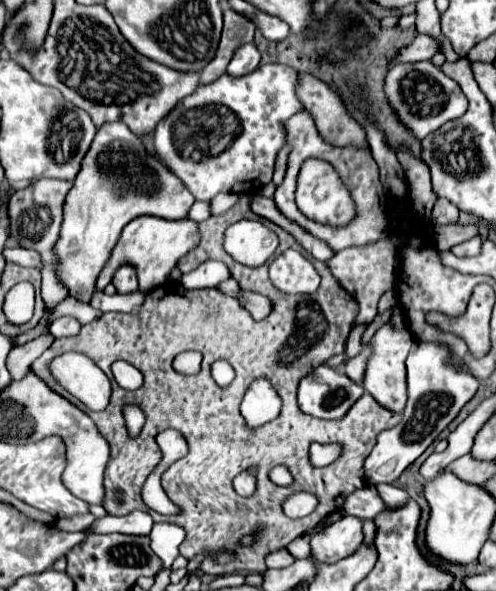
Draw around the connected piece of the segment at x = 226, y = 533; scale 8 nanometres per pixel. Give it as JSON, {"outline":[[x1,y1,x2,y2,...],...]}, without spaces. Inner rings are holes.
{"outline":[[238,195,238,203,230,211,226,211,226,213,222,213,218,217,208,217,206,221,202,221,198,225,200,243,188,255,184,255,178,261,178,267,198,267,202,261,208,261,208,259,224,261,228,265,232,277,240,283,242,289,256,291,256,293,262,293,262,295,270,297,274,309,272,309,272,313,264,321,258,323,252,317,248,317,248,311,242,309,240,303,234,297,228,297,228,295,224,295,218,289,192,289,192,291,188,291,188,289,180,287,178,283,160,285,158,289,152,289,146,295,146,301,142,303,142,307,140,307,140,311,136,315,132,315,132,313,104,313,104,317,100,317,98,321,84,325,82,331,74,339,58,339,56,343,52,343,52,347,40,359,36,359,34,365,32,365,32,369,38,371,38,377,44,377,44,381,50,383,50,373,48,373,50,361,56,355,62,355,62,353,68,353,68,351,78,351,78,353,88,355,100,369,106,371,106,375,110,377,110,383,112,383,110,403,100,413,94,413,94,411,88,409,88,415,94,419,94,423,98,425,100,433,110,443,110,461,108,461,106,479,104,479,104,485,106,485,104,507,106,507,106,511,110,515,128,515,128,513,140,509,140,511,150,513,154,517,154,521,170,521,170,523,176,523,176,525,184,527,186,529,186,541,180,545,180,555,184,555,186,559,192,559,198,553,204,555,204,553,212,553,212,551,218,551,218,549,232,549,236,555,234,555,234,559,228,565,216,565,210,555,204,555,204,561,200,563,200,569,202,569,202,573,210,573,210,575,228,575,228,573,234,573,234,571,236,573,238,571,264,573,266,571,264,557,270,551,278,551,278,549,286,547,290,541,294,541,296,537,304,535,308,529,316,527,326,515,338,511,338,507,340,507,340,503,342,503,346,493,350,495,356,489,362,489,366,485,364,459,374,449,378,433,384,431,384,429,390,429,390,427,394,427,394,425,398,425,402,421,400,413,394,415,394,413,390,413,386,409,380,409,380,417,344,417,344,421,318,421,318,419,314,419,314,417,310,417,310,415,306,415,306,413,302,413,298,409,298,403,296,403,298,381,304,375,312,373,316,367,324,365,330,357,340,355,340,353,346,351,346,337,348,337,348,333,350,333,350,329,352,329,352,325,356,321,358,303,332,277,332,273,326,267,326,263,316,261,316,259,314,259,314,265,316,265,318,273,322,275,322,283,320,283,318,291,312,293,312,295,286,295,280,289,276,289,272,285,272,281,268,279,268,263,262,265,262,267,246,267,246,265,236,263,224,251,222,239,224,239,226,227,230,227,232,223,236,223,240,219,258,219,258,221,262,221,262,217,258,217,258,215,254,215,250,211,250,197,246,197,246,195],[188,349,200,351,204,355,202,371,198,375,192,375,192,377,180,375,180,373,176,373,172,369,174,357,178,353,182,353,182,351,188,351],[118,359,128,361,130,365,134,365,144,375,144,383,142,383,140,389,126,391,126,389,122,389,114,381,114,375,112,375,110,367],[216,359,228,359,232,363,232,367,236,369,236,379,226,389,218,387,212,381,212,377,210,377,210,365],[262,375,266,375,272,381,272,385,278,389,278,395,282,397,282,413,280,413,278,419,270,421,270,425,264,425,262,429,252,429,250,431,250,429,246,429,246,425,242,421,240,401,242,401,250,381,254,381,254,379,258,379],[126,403,136,403,146,413,146,425,144,425,142,433,136,439,132,439,128,435,126,425,124,425,122,407],[168,427,176,427,178,431,182,431,186,441,188,441,188,445,190,445,190,453,182,461,176,461,174,465,170,465,170,469,162,477,164,491,168,493,170,501,180,507,178,515,160,515,160,513,152,511,150,507,146,507,146,503,142,501,142,495,140,495,142,485,144,485,148,473,154,469,154,465,158,465,158,461,162,457,162,453,158,449,158,443,156,443,156,435,160,431,168,429],[314,441,320,441,320,443,342,443,346,447,346,451,338,459,338,463,332,463,332,465,328,465,324,469,316,469,308,461,308,447],[252,465,258,467,258,489,254,491,254,495,244,499,244,497,238,497,238,493,234,491,232,479,240,471,244,471,244,469,248,469],[276,465,286,465,290,469,290,473,294,475,294,483,290,487,278,487,278,485,274,485,268,479,268,471,272,467,276,467],[298,491,314,493,318,497,318,507,308,517,304,517,304,519,290,519,290,517,284,515,282,503,284,503,286,497,290,497,290,495,294,495],[258,527,266,527,266,529,260,535,256,535],[244,535,256,537,256,545,252,545,252,547,238,547,238,541]]}

